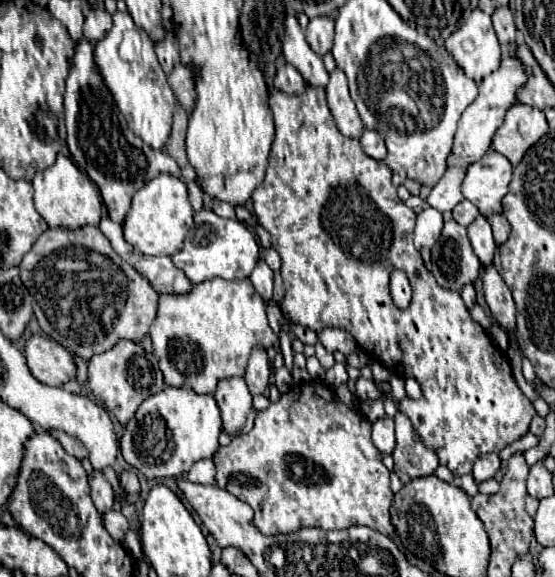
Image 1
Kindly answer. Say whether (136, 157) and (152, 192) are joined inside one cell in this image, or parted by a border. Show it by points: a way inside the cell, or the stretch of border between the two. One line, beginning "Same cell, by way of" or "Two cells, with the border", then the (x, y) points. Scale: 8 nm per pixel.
Two cells, with the border (122, 224), (131, 210), (135, 193), (142, 189), (151, 179), (155, 179), (155, 177), (163, 173), (181, 178)

